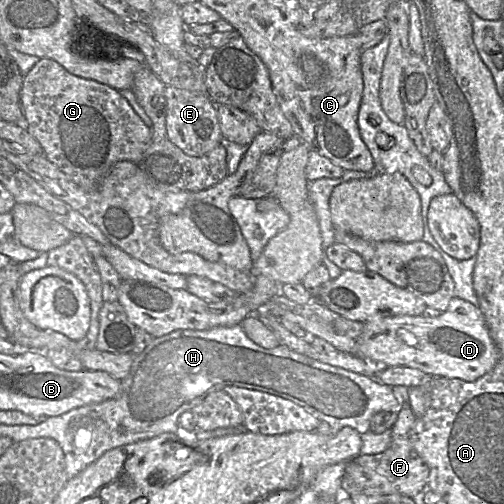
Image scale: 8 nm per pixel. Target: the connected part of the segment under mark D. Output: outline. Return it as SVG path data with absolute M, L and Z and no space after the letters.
M453 297L446 310L438 316L383 316L364 323L358 340L357 355L374 367L404 366L419 369L428 376L457 378L472 382L489 373L499 360L499 350L492 339L478 305Z

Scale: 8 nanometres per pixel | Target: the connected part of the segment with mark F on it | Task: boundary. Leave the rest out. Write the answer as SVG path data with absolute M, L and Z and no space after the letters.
M408 403L398 408L398 416L391 427L391 444L382 453L358 455L346 463L341 486L348 495L363 494L368 496L401 494L414 498L423 491L428 483L429 467L414 450L410 433L417 417Z

